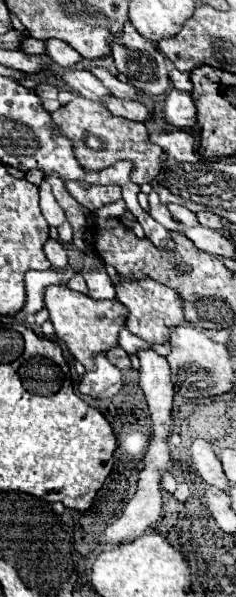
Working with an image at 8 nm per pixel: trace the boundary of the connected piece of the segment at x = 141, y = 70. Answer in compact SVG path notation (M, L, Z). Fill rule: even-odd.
M130 23L122 31L122 37L112 45L112 57L120 73L128 77L128 83L148 95L164 95L170 89L170 77L164 55L146 41Z

